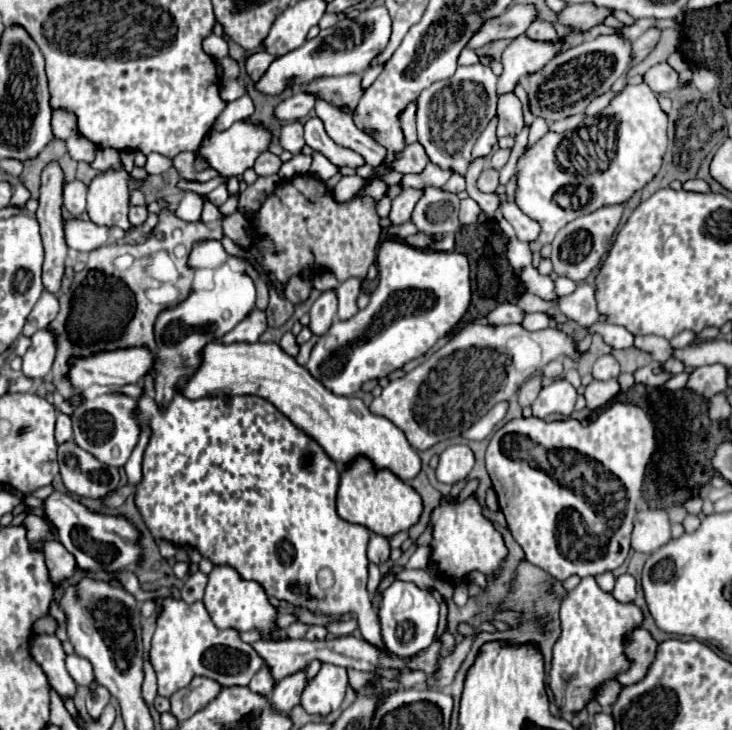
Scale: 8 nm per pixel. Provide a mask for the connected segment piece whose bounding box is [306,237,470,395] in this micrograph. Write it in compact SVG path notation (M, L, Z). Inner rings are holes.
M384 239L376 255L378 265L378 287L370 295L366 309L360 309L348 321L336 319L332 327L318 339L314 345L306 369L316 377L324 387L336 395L352 395L362 383L370 379L380 379L400 369L410 359L426 353L440 337L444 337L466 313L470 305L470 277L468 277L468 259L462 253L444 253L444 251L424 251L414 249L400 239Z

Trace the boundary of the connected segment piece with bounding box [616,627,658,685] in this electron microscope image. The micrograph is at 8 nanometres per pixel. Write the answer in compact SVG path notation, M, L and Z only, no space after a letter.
M644 627L632 629L632 633L628 633L628 661L632 661L632 665L624 673L620 673L616 681L620 685L632 685L640 681L654 659L656 647L658 643L652 639L652 635Z

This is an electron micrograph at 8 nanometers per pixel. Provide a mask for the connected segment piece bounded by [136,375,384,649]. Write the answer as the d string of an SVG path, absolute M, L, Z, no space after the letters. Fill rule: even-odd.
M150 375L142 387L144 397L138 399L138 419L142 423L150 421L152 439L144 451L144 477L136 489L136 505L150 533L156 539L168 539L180 547L196 547L214 565L230 565L246 581L260 583L268 595L298 609L334 619L340 613L352 613L360 623L362 637L384 649L378 615L366 591L366 545L370 531L338 517L336 489L340 471L328 453L262 397L202 397L192 401L176 393L168 411L160 413L156 401L150 397L154 389ZM324 567L334 573L334 585L330 589L318 585L318 571Z

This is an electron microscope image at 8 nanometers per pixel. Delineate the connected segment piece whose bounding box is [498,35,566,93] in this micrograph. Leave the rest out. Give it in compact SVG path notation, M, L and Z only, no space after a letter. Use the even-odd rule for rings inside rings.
M528 35L516 37L502 55L504 73L498 77L498 93L508 93L520 81L520 77L542 69L564 47L564 39L556 41L532 41Z

